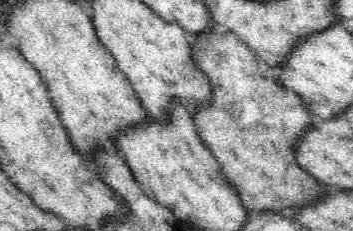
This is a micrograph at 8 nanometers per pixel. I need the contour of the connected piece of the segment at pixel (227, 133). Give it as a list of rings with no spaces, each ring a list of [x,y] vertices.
[[[214,23],[195,35],[197,44],[190,44],[192,60],[210,83],[211,98],[199,107],[197,104],[189,104],[189,110],[201,143],[219,162],[219,173],[232,186],[232,190],[239,193],[241,205],[246,211],[271,210],[284,213],[285,208],[295,208],[315,200],[324,192],[324,185],[301,169],[293,157],[295,138],[299,138],[303,130],[311,127],[312,120],[315,120],[315,117],[311,117],[303,107],[301,97],[278,86],[275,80],[266,78],[257,68],[257,57],[233,31],[216,32]]]

